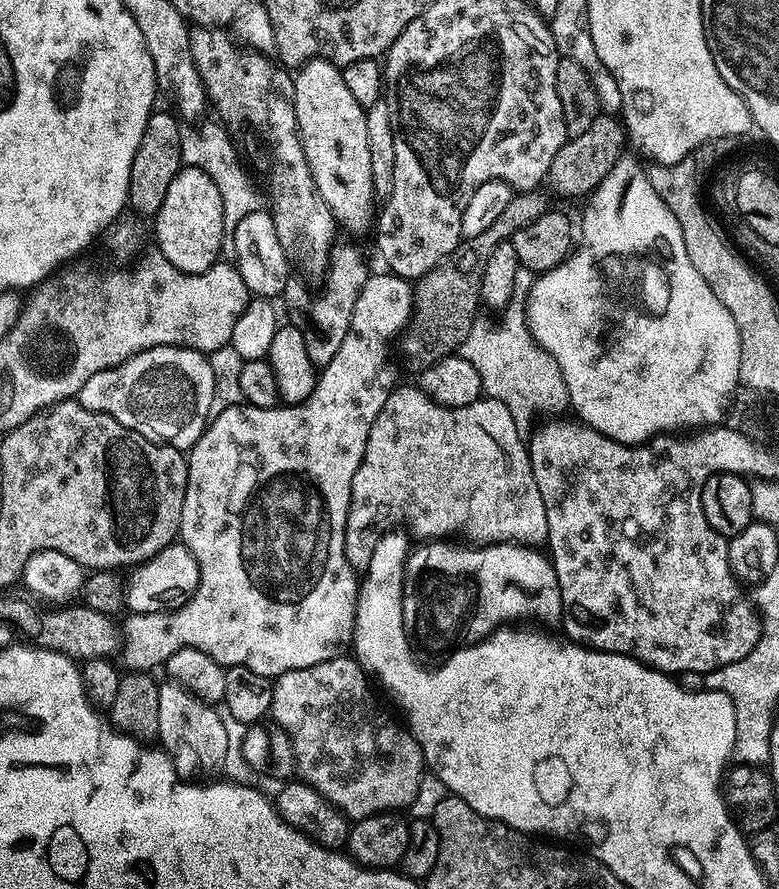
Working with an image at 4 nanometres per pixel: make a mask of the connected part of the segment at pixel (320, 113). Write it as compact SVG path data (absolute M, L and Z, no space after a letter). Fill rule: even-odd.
M307 60L301 68L295 69L292 85L296 91L296 131L300 133L300 145L310 166L310 174L318 194L322 194L337 223L343 227L345 225L356 232L371 229L374 224L374 213L378 208L378 197L370 172L370 146L366 139L365 108L360 105L358 98L354 98L354 94L350 94L343 71L329 60Z

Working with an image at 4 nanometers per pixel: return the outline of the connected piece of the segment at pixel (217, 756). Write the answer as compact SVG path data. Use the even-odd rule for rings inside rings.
M165 679L158 690L158 744L169 756L176 772L185 778L200 778L203 772L220 772L227 758L227 734L217 709L198 698L177 680Z

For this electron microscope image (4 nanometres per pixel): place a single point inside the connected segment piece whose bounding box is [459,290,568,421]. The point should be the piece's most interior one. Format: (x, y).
(516, 369)

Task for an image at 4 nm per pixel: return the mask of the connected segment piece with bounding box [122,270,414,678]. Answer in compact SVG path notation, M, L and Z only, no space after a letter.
M383 270L369 275L368 281L356 299L352 311L350 330L346 338L342 338L342 346L338 354L329 364L323 365L316 386L310 398L303 404L289 404L275 408L256 408L253 404L243 402L223 410L222 414L209 419L208 427L198 438L198 442L187 453L188 481L186 482L186 498L182 498L182 522L180 523L179 543L194 554L200 571L198 590L180 608L166 612L137 612L129 615L128 621L122 624L122 655L124 654L125 669L134 672L148 672L159 666L167 665L170 654L178 654L183 648L197 648L210 654L225 669L234 666L246 666L254 670L254 674L262 674L275 678L290 670L302 670L306 666L318 666L318 662L330 662L330 658L345 655L352 648L352 631L356 625L356 598L358 580L353 561L349 559L347 550L348 516L352 513L352 487L356 471L366 454L368 439L372 433L376 419L380 417L386 403L386 391L397 383L396 372L392 369L392 360L388 357L388 343L395 341L408 328L414 316L414 288L409 281L401 276L393 276L391 271Z

